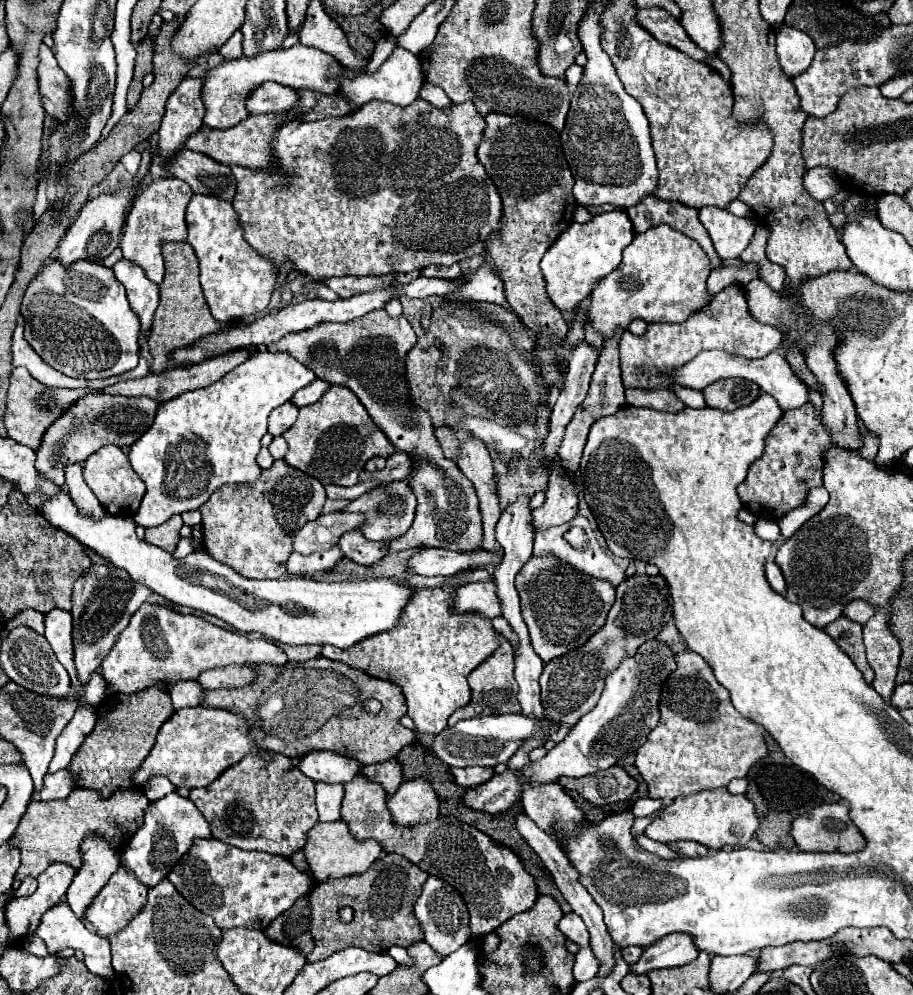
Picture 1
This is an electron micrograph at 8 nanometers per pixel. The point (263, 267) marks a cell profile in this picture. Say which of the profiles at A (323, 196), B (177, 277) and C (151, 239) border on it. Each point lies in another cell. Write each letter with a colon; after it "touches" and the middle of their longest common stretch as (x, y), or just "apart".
A: touches (249, 243)
B: touches (201, 286)
C: touches (185, 218)

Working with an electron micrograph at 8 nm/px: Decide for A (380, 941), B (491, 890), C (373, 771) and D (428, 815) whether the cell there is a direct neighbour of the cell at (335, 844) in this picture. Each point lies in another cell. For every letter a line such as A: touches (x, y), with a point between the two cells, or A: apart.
A: touches (352, 874)
B: touches (361, 839)
C: apart
D: apart

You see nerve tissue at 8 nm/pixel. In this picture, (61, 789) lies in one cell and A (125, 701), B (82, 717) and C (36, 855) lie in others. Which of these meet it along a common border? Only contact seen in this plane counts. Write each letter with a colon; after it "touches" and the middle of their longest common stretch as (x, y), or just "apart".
A: touches (75, 775)
B: touches (59, 770)
C: touches (59, 799)

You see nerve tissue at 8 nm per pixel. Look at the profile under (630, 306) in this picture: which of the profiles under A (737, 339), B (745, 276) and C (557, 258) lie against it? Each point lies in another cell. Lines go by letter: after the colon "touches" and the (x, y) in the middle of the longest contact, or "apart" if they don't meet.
A: touches (680, 321)
B: touches (706, 285)
C: touches (609, 272)

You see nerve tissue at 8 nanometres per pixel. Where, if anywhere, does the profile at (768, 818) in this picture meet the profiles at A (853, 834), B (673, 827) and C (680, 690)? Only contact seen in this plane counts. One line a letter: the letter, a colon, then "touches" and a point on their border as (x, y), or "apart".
A: touches (806, 813)
B: touches (755, 811)
C: touches (760, 761)

